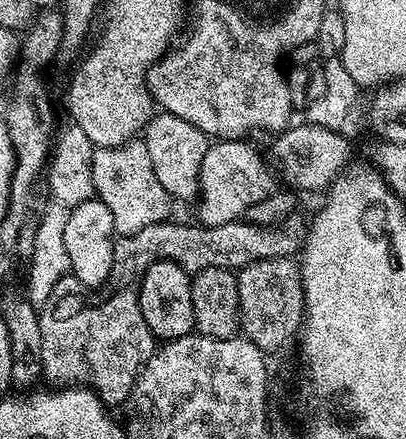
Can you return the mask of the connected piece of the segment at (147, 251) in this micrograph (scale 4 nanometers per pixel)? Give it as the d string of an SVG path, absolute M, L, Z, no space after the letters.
M300 215L290 216L279 225L252 225L243 219L221 225L183 225L169 219L142 227L142 231L129 237L117 236L114 263L103 292L87 289L77 277L69 275L56 284L46 303L39 306L43 380L52 387L93 390L108 407L123 401L125 404L131 398L140 370L158 348L158 339L146 327L140 306L140 284L151 265L173 261L189 271L206 267L239 271L256 260L299 254L305 236L306 221Z

